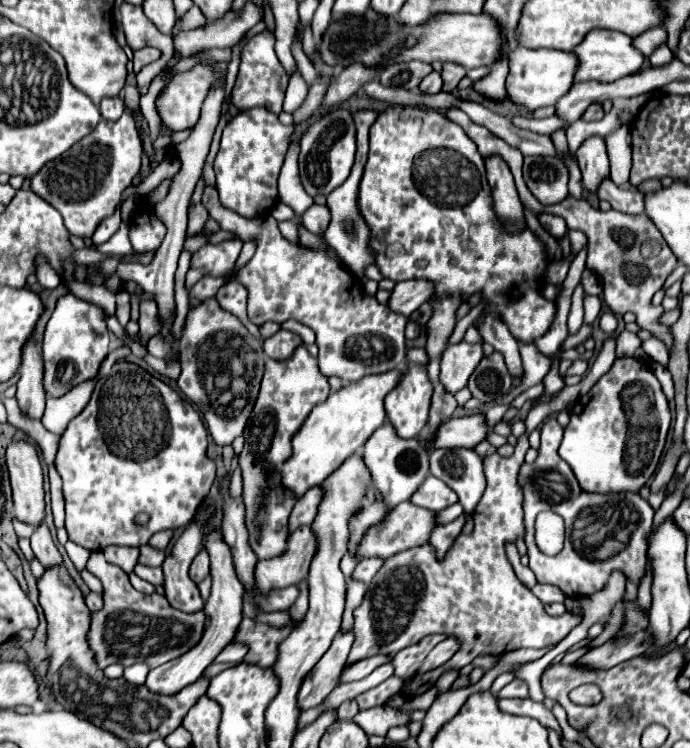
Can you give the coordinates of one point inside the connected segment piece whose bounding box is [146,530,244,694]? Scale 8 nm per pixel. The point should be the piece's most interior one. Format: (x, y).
(224, 605)

